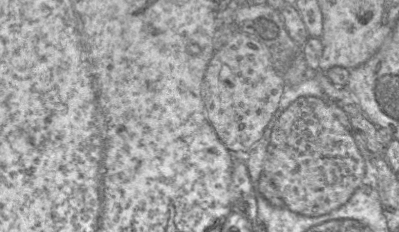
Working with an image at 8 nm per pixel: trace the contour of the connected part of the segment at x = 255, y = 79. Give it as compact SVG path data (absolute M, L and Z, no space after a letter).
M235 30L229 41L215 51L203 81L203 102L207 118L221 142L232 154L247 154L261 139L269 121L278 109L286 87L283 77L273 67L268 48L252 35Z

